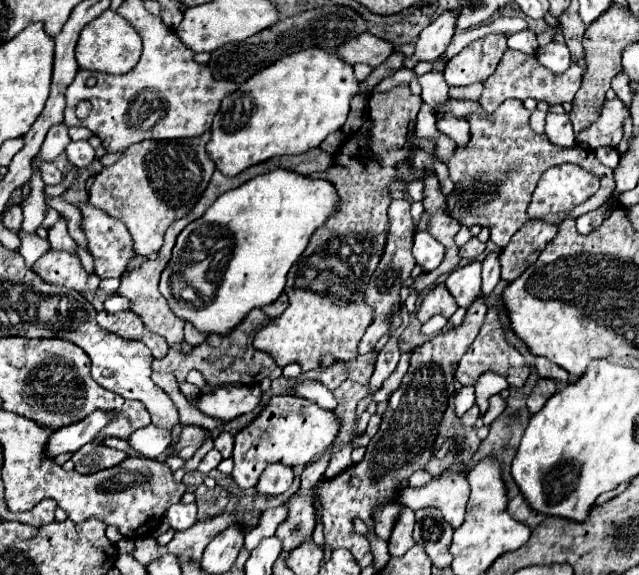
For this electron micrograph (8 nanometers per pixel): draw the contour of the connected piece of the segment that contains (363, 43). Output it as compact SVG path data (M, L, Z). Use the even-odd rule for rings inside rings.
M364 32L364 36L352 38L348 44L344 44L338 50L338 56L342 56L348 64L364 62L376 68L386 60L386 56L390 56L390 52L394 52L394 46L388 44L388 40L380 40L370 36L370 32Z

